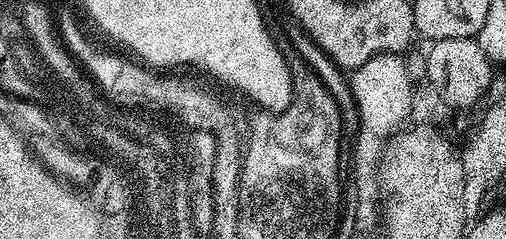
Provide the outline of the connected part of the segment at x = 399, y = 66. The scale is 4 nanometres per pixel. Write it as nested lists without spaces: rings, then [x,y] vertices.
[[[392,52],[372,56],[370,60],[363,62],[363,66],[352,69],[348,77],[353,101],[357,104],[360,127],[364,131],[366,128],[373,136],[388,137],[394,129],[406,123],[404,120],[408,118],[409,111],[413,108],[413,84],[409,81],[409,72],[401,59],[400,55]]]

